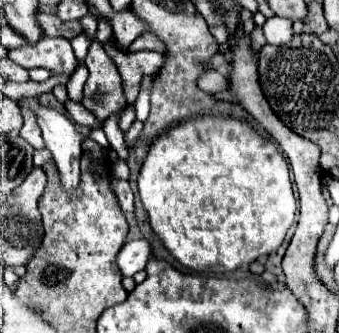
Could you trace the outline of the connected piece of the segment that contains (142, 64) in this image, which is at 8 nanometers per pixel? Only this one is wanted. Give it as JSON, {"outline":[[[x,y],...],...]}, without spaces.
{"outline":[[[110,41],[104,45],[104,49],[106,49],[106,53],[110,53],[110,57],[116,61],[116,65],[120,69],[120,75],[124,79],[124,91],[126,91],[128,103],[136,101],[142,77],[158,73],[160,67],[164,65],[164,55],[160,55],[156,51],[122,53],[122,51],[114,49]]]}

